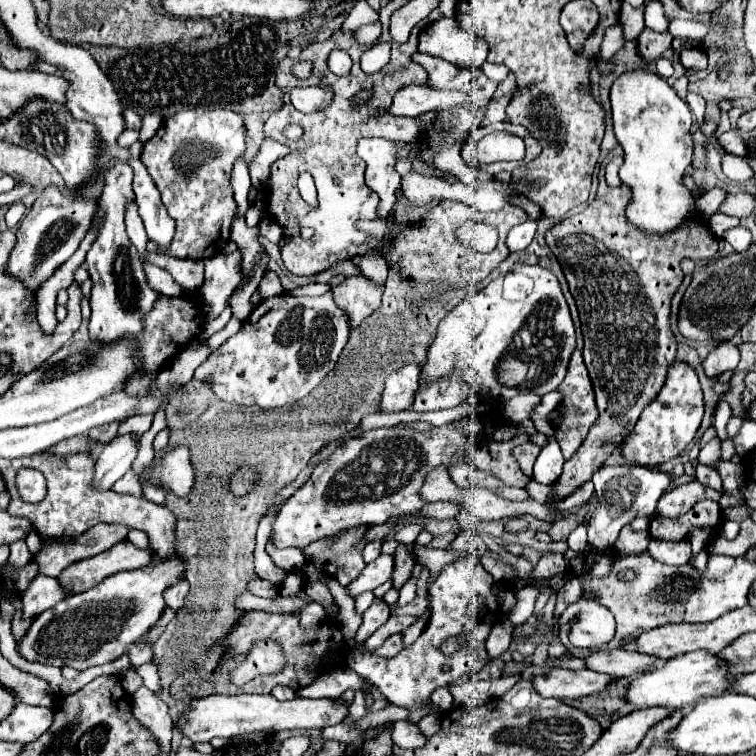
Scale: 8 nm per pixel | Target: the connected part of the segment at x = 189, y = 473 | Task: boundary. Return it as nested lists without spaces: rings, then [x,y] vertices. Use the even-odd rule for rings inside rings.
[[[177,445],[163,451],[151,461],[149,469],[139,473],[139,481],[167,489],[177,497],[187,497],[197,483],[197,471],[191,463],[189,447]]]

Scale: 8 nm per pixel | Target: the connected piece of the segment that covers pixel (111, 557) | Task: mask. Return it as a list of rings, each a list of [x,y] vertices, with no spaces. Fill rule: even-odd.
[[[121,541],[119,545],[115,545],[115,549],[103,551],[89,559],[75,561],[73,565],[61,571],[57,581],[67,591],[67,595],[83,593],[101,583],[105,577],[111,577],[119,571],[133,571],[145,567],[151,557],[153,555],[149,549],[139,549],[129,541]]]

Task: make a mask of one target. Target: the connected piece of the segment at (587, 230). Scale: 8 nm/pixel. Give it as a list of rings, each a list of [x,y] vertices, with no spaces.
[[[603,161],[599,169],[599,189],[597,189],[595,201],[583,213],[557,223],[557,227],[551,227],[545,233],[545,243],[561,263],[565,279],[569,283],[569,291],[579,309],[581,331],[583,331],[583,359],[593,383],[599,417],[591,425],[587,439],[579,447],[579,453],[575,453],[575,457],[565,461],[563,473],[557,479],[557,483],[539,485],[537,481],[531,479],[525,485],[525,491],[529,493],[529,497],[543,505],[547,499],[567,497],[573,491],[577,491],[579,485],[583,485],[585,481],[591,481],[591,473],[595,473],[595,469],[605,463],[611,451],[623,443],[627,433],[631,433],[631,429],[635,427],[641,411],[657,397],[659,389],[663,387],[667,367],[677,357],[677,341],[671,333],[669,313],[671,313],[671,299],[677,293],[679,285],[683,283],[683,271],[679,263],[684,258],[711,259],[719,249],[719,241],[713,237],[709,227],[697,221],[695,217],[687,219],[687,223],[683,223],[675,233],[667,233],[667,237],[643,237],[643,233],[639,233],[633,225],[627,225],[627,219],[623,213],[631,193],[627,193],[625,187],[615,189],[607,185],[605,165],[607,161]]]

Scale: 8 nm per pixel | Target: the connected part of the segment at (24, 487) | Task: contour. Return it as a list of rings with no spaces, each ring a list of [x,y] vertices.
[[[21,469],[17,473],[17,489],[19,489],[19,495],[25,503],[37,503],[37,501],[45,499],[47,483],[39,471]]]

